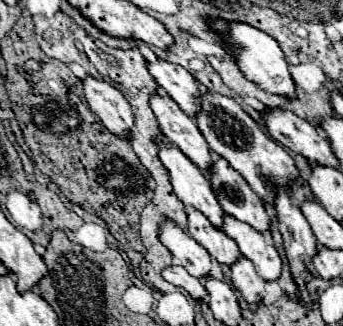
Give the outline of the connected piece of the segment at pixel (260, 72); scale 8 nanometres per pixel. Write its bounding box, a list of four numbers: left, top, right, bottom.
[211,19,295,99]

